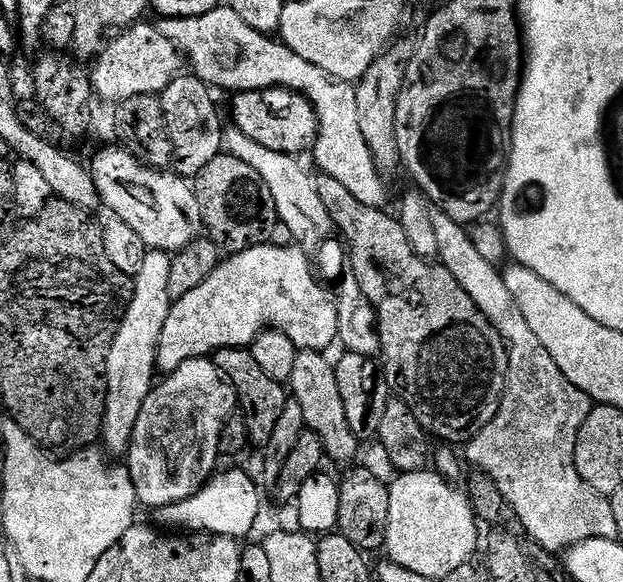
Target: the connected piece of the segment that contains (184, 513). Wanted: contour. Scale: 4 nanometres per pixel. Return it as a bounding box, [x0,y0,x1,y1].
[153,470,262,539]

